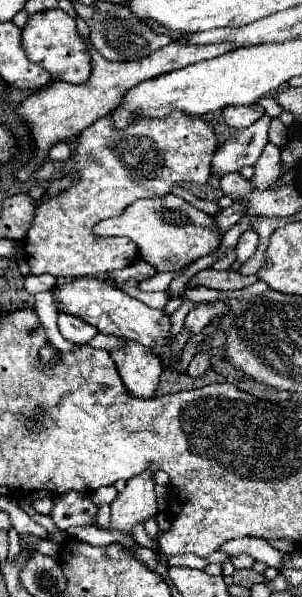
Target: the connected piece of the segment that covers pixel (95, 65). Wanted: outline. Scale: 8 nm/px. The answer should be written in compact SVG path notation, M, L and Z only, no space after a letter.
M74 17L76 21L76 29L78 35L84 39L86 47L90 49L90 59L92 59L92 73L88 77L86 83L82 85L70 85L64 81L50 81L46 87L38 89L36 93L28 95L18 107L16 113L24 119L26 127L30 129L30 139L32 139L32 147L34 147L34 157L30 159L28 165L24 165L22 169L16 171L16 177L20 181L30 179L30 175L44 165L50 149L60 143L60 141L70 141L76 139L86 127L90 127L96 119L104 117L106 113L110 113L122 99L122 95L136 87L138 83L146 81L146 79L154 79L162 73L170 73L176 69L182 69L186 65L198 63L202 59L212 59L218 55L224 55L228 51L232 51L232 47L228 43L216 43L216 45L180 45L180 43L170 43L166 47L162 47L160 51L150 53L146 59L140 61L126 61L126 63L110 63L106 61L90 43L90 33L88 33L88 25L82 21L82 17Z

